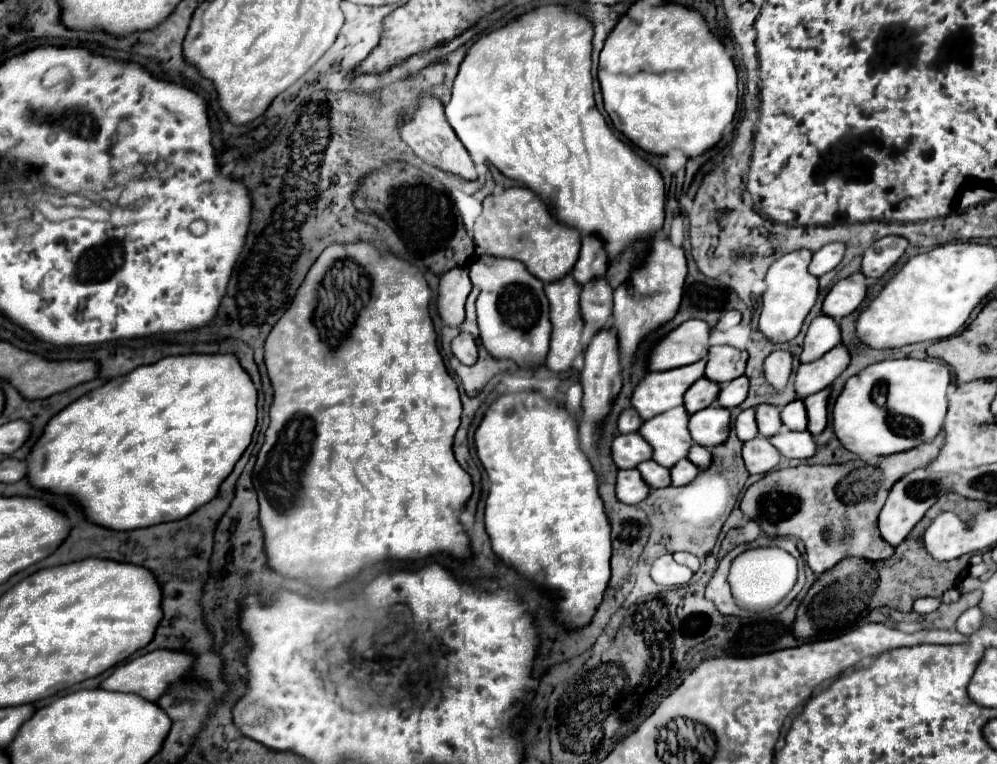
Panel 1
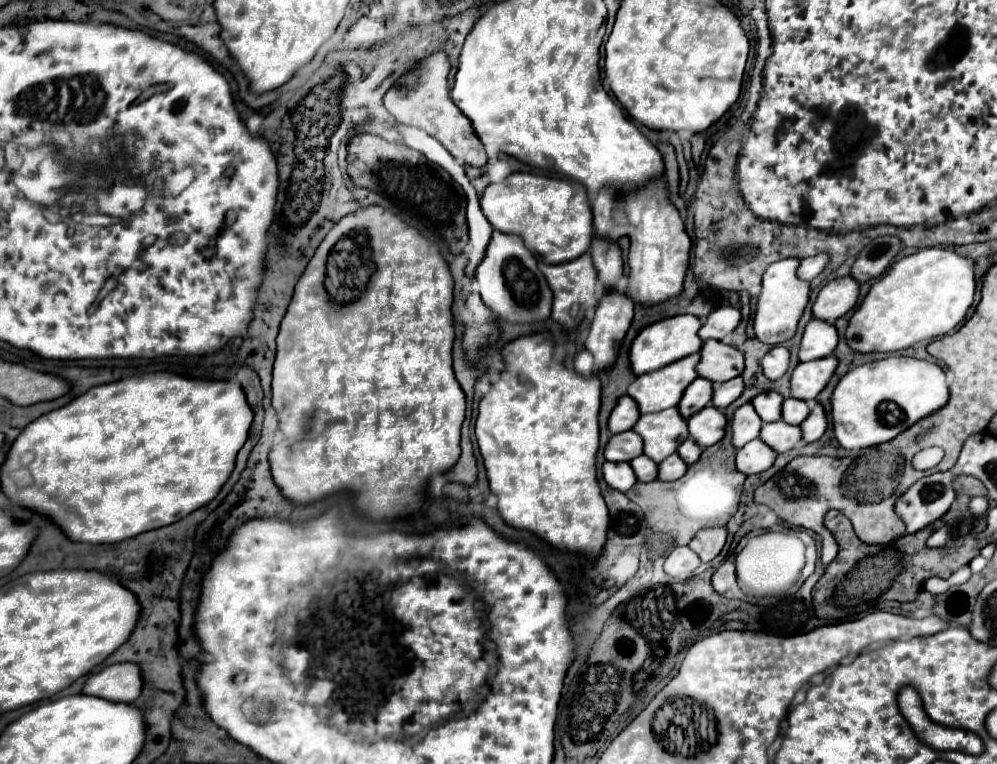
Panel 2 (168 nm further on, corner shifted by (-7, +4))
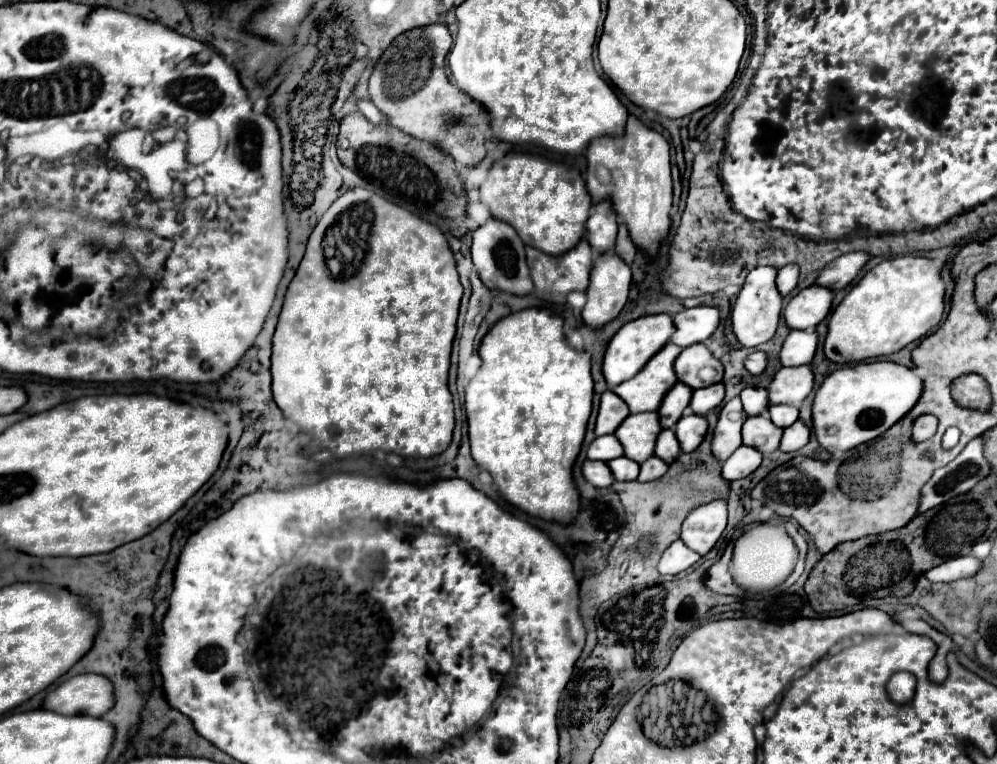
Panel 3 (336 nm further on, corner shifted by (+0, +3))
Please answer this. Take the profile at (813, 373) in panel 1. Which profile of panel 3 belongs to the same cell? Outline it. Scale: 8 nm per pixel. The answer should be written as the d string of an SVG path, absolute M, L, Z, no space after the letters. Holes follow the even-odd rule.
M810 365L802 367L782 367L768 385L768 405L794 405L808 397L814 387L814 375Z

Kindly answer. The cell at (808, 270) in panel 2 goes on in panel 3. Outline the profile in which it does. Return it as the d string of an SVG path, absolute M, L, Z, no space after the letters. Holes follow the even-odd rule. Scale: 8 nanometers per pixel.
M786 265L782 269L778 269L778 277L776 277L776 287L782 295L788 295L796 283L798 283L798 267L796 265Z

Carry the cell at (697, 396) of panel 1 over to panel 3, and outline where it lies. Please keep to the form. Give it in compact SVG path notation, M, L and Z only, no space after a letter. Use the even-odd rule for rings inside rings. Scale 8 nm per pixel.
M676 383L668 395L662 399L658 415L660 415L660 427L662 429L670 429L676 425L676 421L688 411L688 399L692 395L692 389L688 389L686 385Z

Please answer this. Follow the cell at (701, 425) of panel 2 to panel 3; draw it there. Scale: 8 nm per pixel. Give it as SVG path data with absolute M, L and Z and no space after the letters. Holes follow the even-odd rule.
M696 413L684 415L674 425L674 433L676 433L676 439L680 441L680 449L684 453L696 449L696 445L700 445L700 441L704 439L706 429L708 429L708 423L706 423L706 419L702 415L696 415Z

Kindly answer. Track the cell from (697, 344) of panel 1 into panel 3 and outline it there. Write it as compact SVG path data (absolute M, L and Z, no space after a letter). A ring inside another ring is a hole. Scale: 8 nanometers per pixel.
M664 313L638 317L638 319L630 321L630 323L622 325L618 329L618 333L610 339L610 343L606 347L604 363L602 363L602 373L604 373L604 379L606 379L608 387L616 387L622 381L628 381L630 377L634 377L650 361L650 357L656 355L658 349L668 343L668 337L674 331L676 331L676 327L672 325L672 317L668 317Z

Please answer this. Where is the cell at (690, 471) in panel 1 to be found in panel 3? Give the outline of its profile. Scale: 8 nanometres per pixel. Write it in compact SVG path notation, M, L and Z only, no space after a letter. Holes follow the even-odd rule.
M656 455L648 457L648 461L640 463L640 475L638 481L654 481L656 477L662 477L668 471L668 465L660 461Z

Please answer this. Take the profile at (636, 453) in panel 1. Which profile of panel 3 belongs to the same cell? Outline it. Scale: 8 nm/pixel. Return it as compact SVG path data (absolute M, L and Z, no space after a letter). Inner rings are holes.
M602 435L596 437L590 445L588 445L588 459L598 459L598 461L610 461L616 459L624 453L622 445L616 441L614 435Z

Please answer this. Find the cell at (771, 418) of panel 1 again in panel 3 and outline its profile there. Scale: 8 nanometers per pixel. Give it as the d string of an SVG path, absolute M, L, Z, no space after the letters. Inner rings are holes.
M744 389L744 393L740 393L740 399L742 399L744 411L748 415L756 415L768 407L768 391L766 389Z

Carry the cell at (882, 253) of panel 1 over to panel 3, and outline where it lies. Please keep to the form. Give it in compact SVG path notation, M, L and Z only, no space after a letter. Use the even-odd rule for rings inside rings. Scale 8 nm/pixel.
M860 251L840 255L820 271L820 275L816 277L816 285L824 285L832 291L844 289L854 281L854 277L860 273L866 261L868 261L868 255Z

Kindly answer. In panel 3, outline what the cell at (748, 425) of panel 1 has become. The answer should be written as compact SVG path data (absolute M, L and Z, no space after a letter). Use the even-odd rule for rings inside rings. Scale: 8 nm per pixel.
M738 397L728 401L722 407L716 429L714 429L714 439L712 439L712 455L718 461L724 461L736 447L742 445L740 429L744 425L744 417L746 417L746 413L744 413Z

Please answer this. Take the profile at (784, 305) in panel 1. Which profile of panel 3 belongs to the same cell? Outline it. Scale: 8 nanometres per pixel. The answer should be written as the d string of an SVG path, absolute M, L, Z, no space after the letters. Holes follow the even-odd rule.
M772 267L752 269L732 305L732 331L742 347L758 347L770 341L776 333L782 315L782 295L776 289L776 273L778 271Z

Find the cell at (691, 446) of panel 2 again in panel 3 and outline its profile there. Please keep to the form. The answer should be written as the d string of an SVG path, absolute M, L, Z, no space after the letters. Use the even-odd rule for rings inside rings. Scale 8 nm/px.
M664 429L658 433L658 439L656 439L656 449L654 449L654 455L660 457L662 461L666 461L668 465L678 457L680 453L680 445L676 441L676 435L672 429Z

